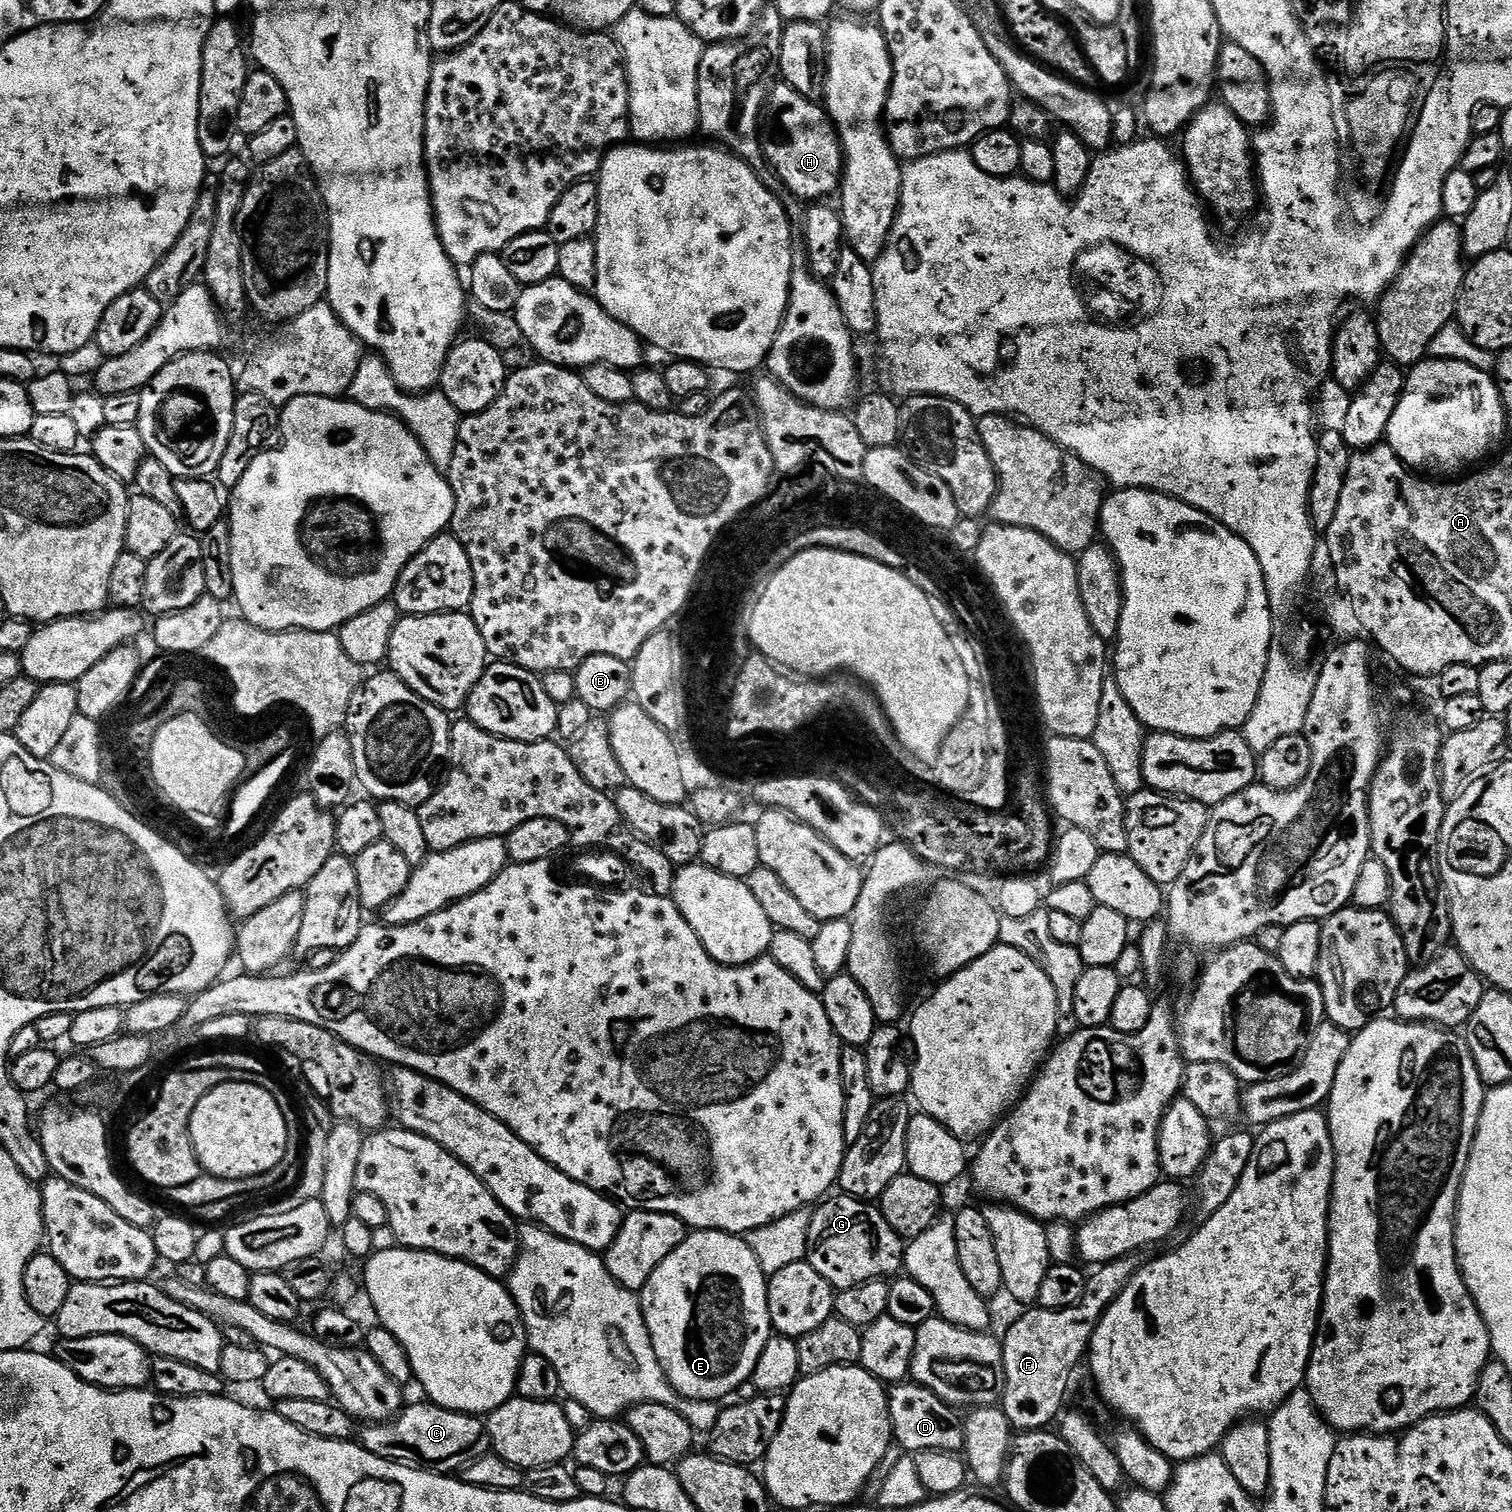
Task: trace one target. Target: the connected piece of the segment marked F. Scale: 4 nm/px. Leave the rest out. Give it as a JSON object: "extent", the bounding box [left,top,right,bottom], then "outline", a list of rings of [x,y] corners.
{"extent":[1002,1255,1141,1432],"outline":[[[1139,1255],[1124,1256],[1109,1264],[1099,1265],[1096,1273],[1088,1276],[1086,1294],[1069,1308],[1029,1307],[1002,1336],[1004,1349],[1004,1390],[1002,1407],[1013,1429],[1020,1432],[1039,1432],[1059,1417],[1065,1407],[1072,1371],[1085,1359],[1092,1343],[1094,1330],[1100,1325],[1104,1312],[1128,1285],[1130,1278],[1141,1267]]]}

